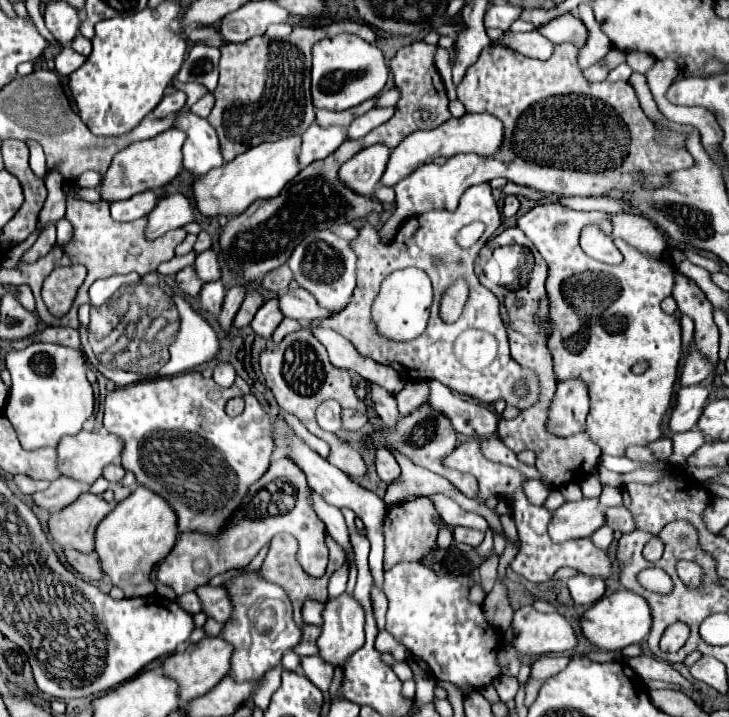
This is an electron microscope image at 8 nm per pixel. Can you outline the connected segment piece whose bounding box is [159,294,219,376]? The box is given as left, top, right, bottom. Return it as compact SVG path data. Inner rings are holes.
M179 294L173 296L173 302L179 310L181 328L175 342L169 346L169 360L159 370L159 376L175 376L195 366L213 360L219 352L217 334L207 324L207 320L195 312Z

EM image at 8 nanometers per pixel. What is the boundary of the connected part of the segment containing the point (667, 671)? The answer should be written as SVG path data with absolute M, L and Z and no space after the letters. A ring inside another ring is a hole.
M637 656L637 658L627 658L625 660L643 680L663 680L671 684L679 684L683 690L693 690L691 682L687 682L677 670L673 670L667 662L657 660L653 656Z

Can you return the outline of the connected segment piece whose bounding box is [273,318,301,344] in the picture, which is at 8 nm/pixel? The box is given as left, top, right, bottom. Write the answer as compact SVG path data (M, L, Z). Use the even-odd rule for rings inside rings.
M283 318L283 322L277 326L277 330L273 332L273 342L275 344L279 344L289 332L295 332L295 330L299 330L301 328L301 324L297 322L297 320L291 320L291 318Z

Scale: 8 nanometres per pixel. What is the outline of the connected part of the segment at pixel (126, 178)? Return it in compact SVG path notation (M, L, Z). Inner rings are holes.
M169 128L155 138L143 140L143 142L133 142L125 150L117 152L113 156L111 166L101 178L101 186L97 188L101 194L101 200L105 202L117 202L117 200L127 200L143 190L155 190L163 188L169 184L181 170L181 146L185 142L185 134L181 130Z

